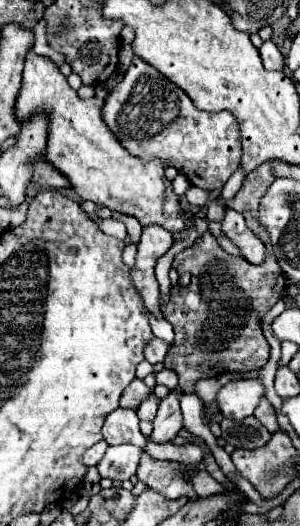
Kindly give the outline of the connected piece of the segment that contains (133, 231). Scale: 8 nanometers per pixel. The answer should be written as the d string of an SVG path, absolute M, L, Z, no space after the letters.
M113 212L113 218L119 220L119 222L123 222L123 224L127 226L127 236L131 238L131 242L133 242L133 244L139 244L141 230L143 230L141 224L139 224L139 220L133 218L133 216L127 216L127 214L119 214L119 212Z

